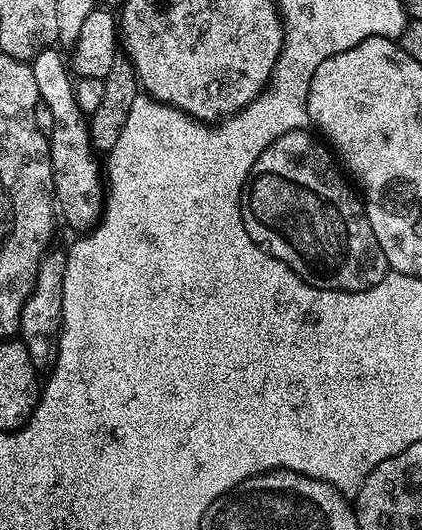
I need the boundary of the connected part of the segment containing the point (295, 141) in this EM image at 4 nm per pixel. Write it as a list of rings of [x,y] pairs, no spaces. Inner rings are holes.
[[[306,129],[289,131],[259,151],[256,165],[250,167],[248,190],[244,195],[244,229],[277,262],[287,263],[291,271],[314,287],[329,291],[372,289],[372,285],[380,285],[388,273],[384,249],[380,249],[380,241],[376,241],[376,233],[372,233],[363,200],[348,182],[331,148],[325,142],[317,143],[310,133]]]

